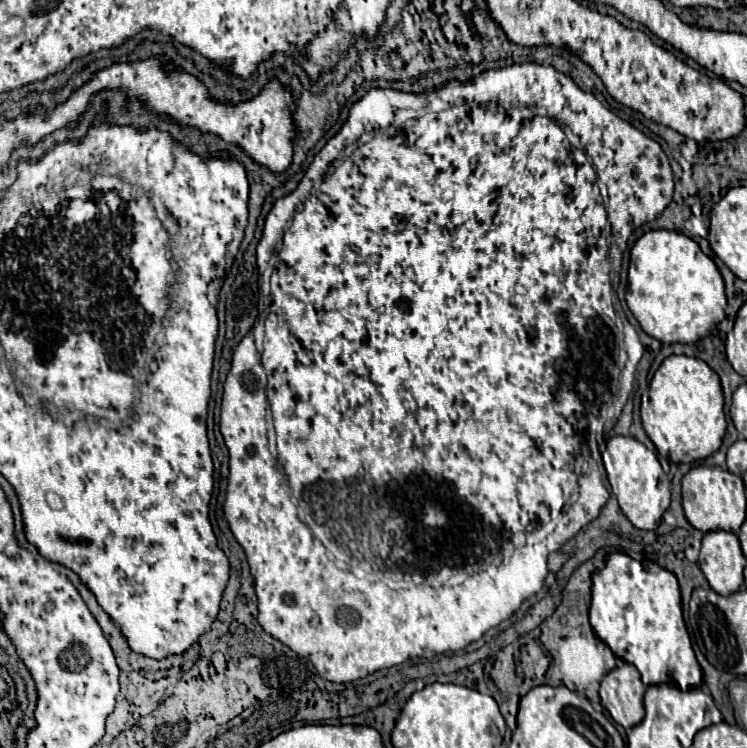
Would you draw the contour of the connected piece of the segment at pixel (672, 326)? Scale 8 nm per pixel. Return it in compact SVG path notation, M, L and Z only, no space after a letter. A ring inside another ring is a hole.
M673 230L645 232L633 244L625 300L643 332L667 344L697 342L713 324L725 320L727 307L723 276L715 262L701 252L699 244Z

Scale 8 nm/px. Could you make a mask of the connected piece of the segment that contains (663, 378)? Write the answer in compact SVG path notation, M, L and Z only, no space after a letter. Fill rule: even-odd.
M675 354L667 356L659 366L659 370L655 372L648 390L643 393L641 404L645 400L649 400L649 406L641 410L641 422L647 436L655 444L659 456L679 464L679 462L693 462L707 458L719 450L727 430L727 418L723 412L723 392L721 392L719 376L703 360L689 356L675 356Z

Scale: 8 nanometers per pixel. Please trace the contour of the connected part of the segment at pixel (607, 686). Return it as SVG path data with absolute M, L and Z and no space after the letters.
M619 664L601 682L601 703L611 712L611 718L623 728L637 726L645 716L643 694L647 686L633 664Z

